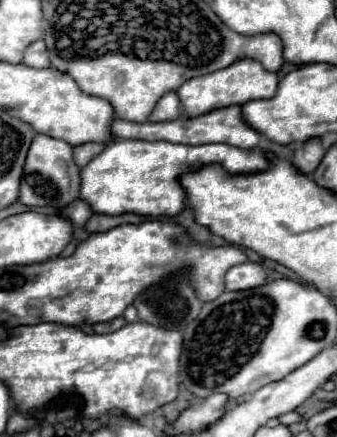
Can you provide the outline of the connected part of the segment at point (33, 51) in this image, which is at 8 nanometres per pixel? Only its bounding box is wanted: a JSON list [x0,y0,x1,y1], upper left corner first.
[23,39,51,67]

